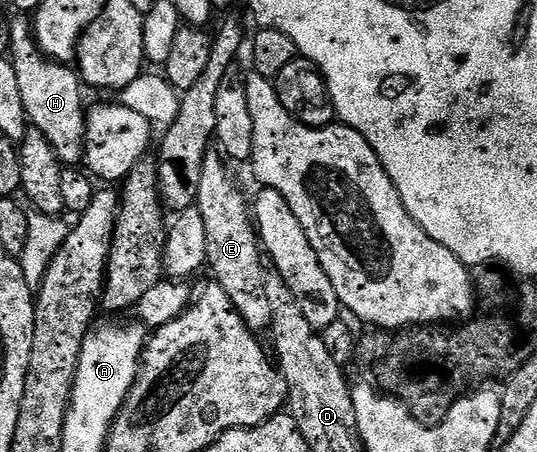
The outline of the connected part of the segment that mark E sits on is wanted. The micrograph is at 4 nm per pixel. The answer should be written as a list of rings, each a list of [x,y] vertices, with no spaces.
[[[208,151],[202,163],[201,180],[198,182],[196,208],[204,219],[206,265],[213,272],[214,283],[225,290],[247,328],[253,333],[261,334],[270,329],[272,322],[272,310],[264,286],[266,269],[263,254],[248,201],[246,204],[226,166],[228,167],[224,157],[218,151]]]

